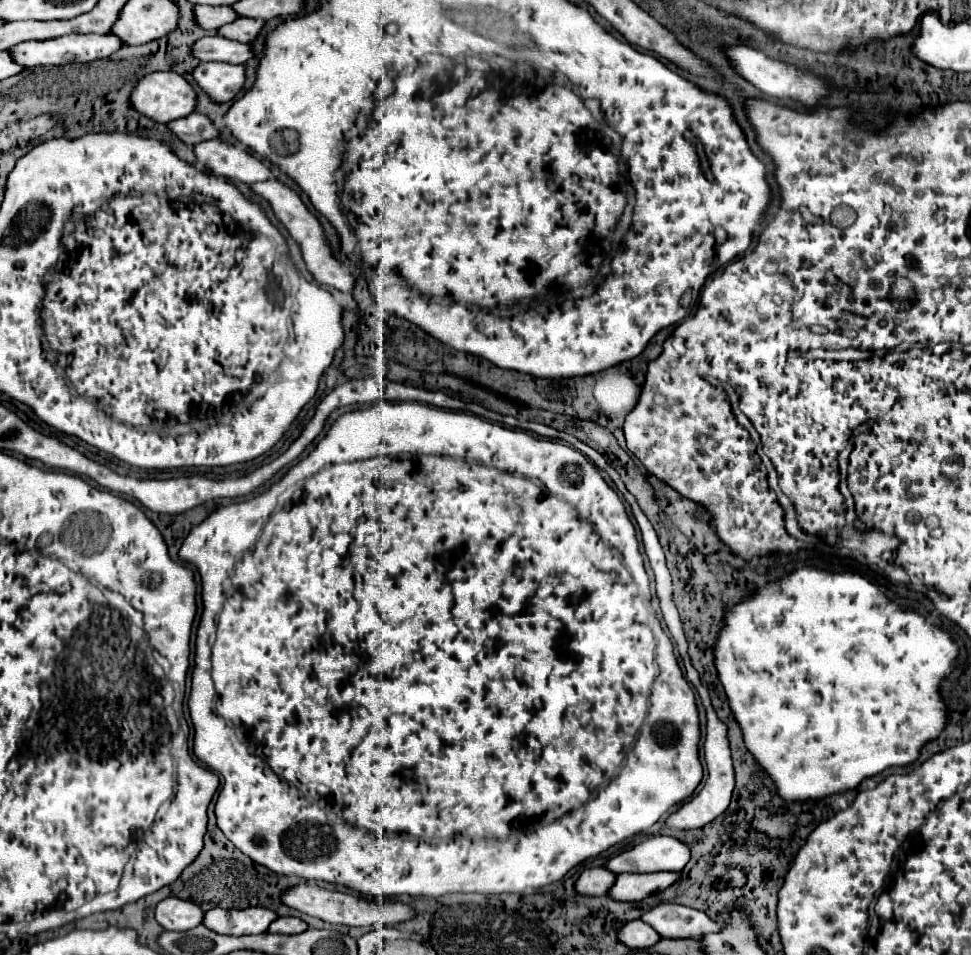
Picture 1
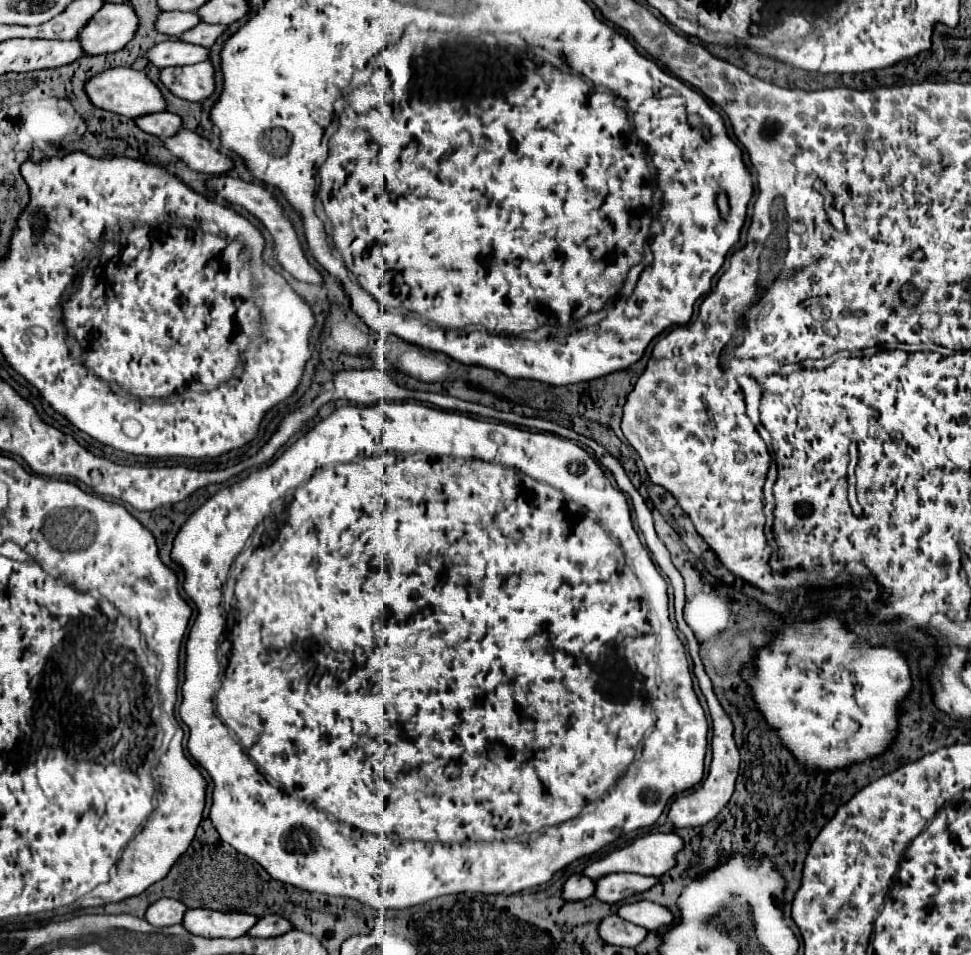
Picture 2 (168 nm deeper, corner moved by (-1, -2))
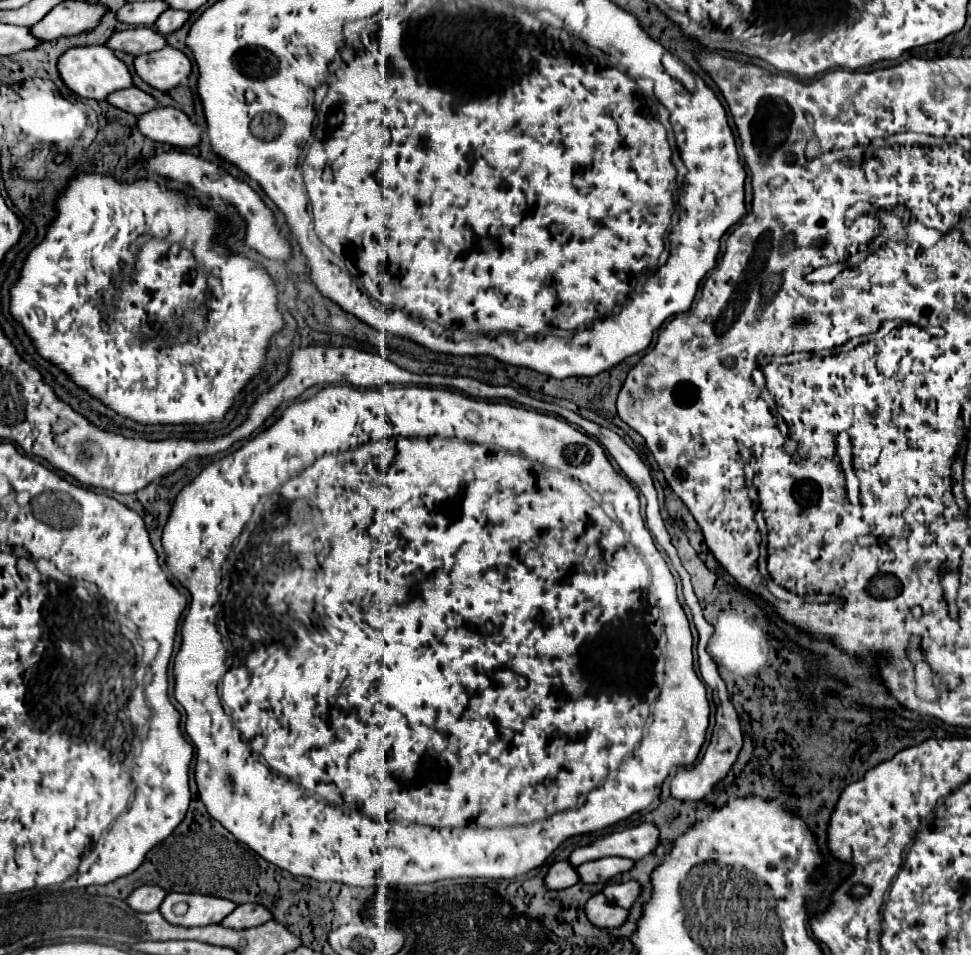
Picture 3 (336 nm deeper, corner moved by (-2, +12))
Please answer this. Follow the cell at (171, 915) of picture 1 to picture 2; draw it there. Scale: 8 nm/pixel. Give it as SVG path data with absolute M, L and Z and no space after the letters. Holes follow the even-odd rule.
M159 898L157 902L153 902L147 912L145 912L145 920L151 926L173 926L179 924L183 920L187 906L183 906L183 902L175 902L173 898Z

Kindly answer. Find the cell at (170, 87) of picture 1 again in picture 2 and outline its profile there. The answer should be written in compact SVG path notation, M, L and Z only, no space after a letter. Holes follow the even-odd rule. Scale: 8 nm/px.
M111 68L111 70L103 70L101 74L89 78L83 86L85 96L89 98L89 102L101 110L113 112L113 114L121 114L127 118L137 118L143 114L153 114L159 110L165 110L165 100L163 94L159 90L157 84L153 84L143 72L137 72L133 68Z

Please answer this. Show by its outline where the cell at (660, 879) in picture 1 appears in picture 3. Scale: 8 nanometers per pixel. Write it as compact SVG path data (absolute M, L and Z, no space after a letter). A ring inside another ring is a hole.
M604 858L604 860L594 860L592 864L582 864L576 870L580 872L582 882L588 884L598 884L598 882L610 882L612 878L628 872L634 868L632 860L624 858Z

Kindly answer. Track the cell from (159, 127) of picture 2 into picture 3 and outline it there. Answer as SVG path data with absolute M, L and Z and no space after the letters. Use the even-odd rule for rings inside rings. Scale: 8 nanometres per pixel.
M126 88L124 92L114 92L112 96L108 96L108 102L134 116L142 116L158 106L158 100L154 96L150 96L138 88Z

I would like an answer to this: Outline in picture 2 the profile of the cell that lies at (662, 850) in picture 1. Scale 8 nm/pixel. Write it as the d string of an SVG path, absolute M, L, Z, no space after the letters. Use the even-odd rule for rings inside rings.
M647 834L647 836L641 836L637 838L633 844L621 848L621 850L615 850L611 852L609 856L593 862L591 866L587 866L583 870L585 876L589 876L591 880L599 880L607 874L613 874L613 872L635 872L635 874L643 874L643 876L655 876L659 878L661 874L665 874L669 868L675 866L675 856L677 852L683 848L683 840L677 836L677 834Z

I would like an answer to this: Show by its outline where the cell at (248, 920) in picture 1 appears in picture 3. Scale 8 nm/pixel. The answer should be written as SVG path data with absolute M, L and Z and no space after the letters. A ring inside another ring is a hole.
M178 892L168 894L164 904L160 906L160 912L166 916L166 920L170 924L180 924L180 926L220 924L234 910L236 910L236 904L232 900L202 896L202 894L178 894ZM178 902L188 902L188 912L182 916L174 914L174 906Z

